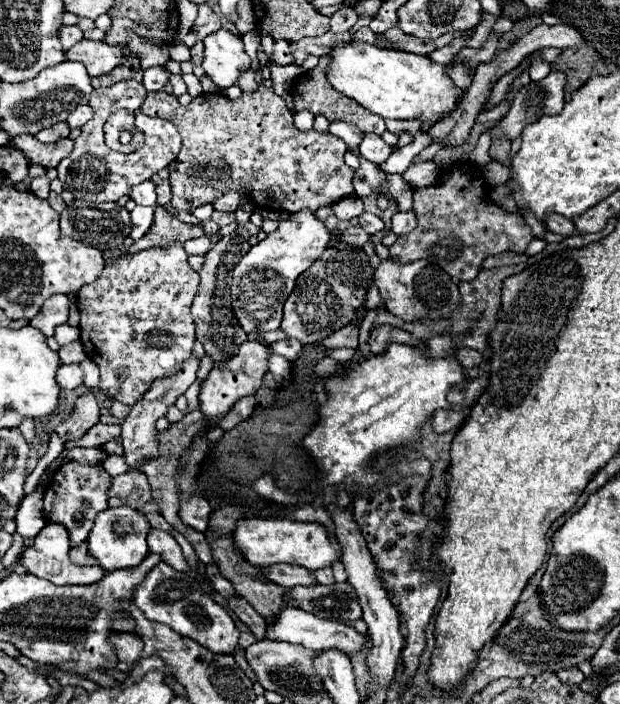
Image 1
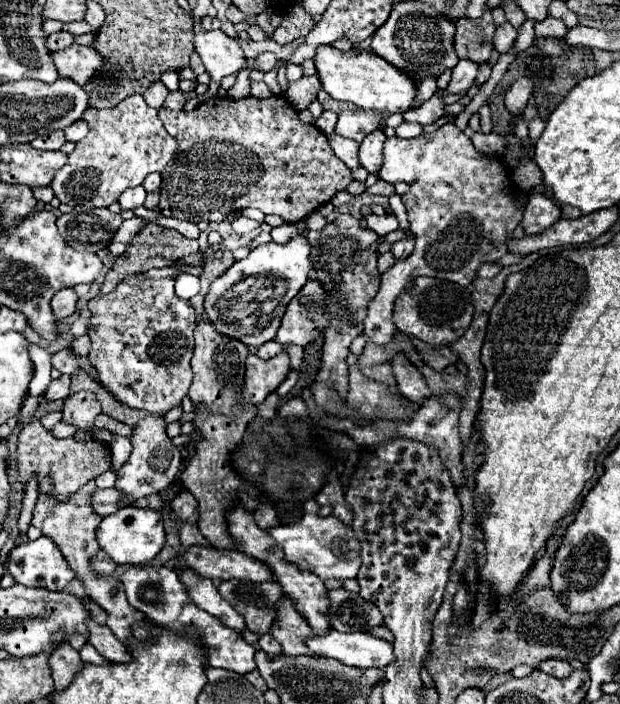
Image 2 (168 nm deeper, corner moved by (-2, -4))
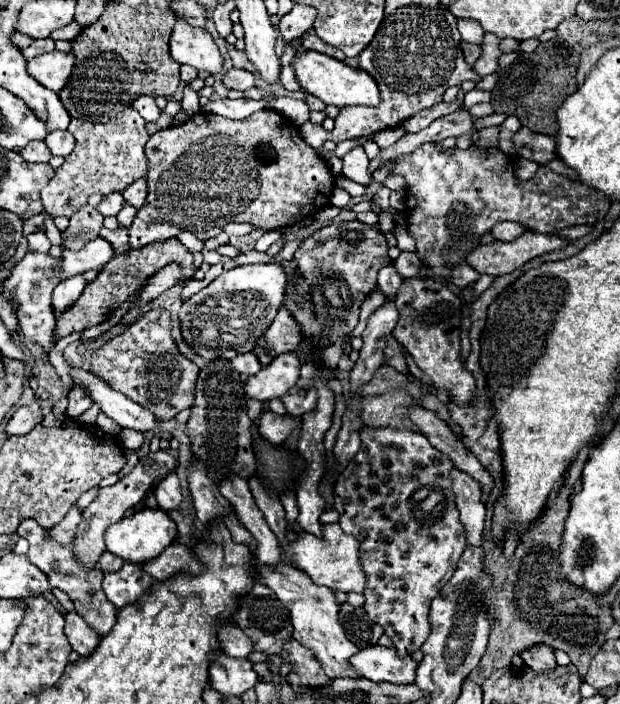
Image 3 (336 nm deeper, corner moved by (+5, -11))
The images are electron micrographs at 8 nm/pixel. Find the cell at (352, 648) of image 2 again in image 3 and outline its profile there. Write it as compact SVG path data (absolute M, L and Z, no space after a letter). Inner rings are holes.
M370 646L360 650L350 658L352 666L372 682L392 682L392 684L414 684L414 672L418 662L412 656L398 656L394 648Z

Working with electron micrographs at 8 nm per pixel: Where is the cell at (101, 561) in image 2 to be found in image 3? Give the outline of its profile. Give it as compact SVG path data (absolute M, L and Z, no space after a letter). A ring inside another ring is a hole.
M104 552L100 558L100 568L102 572L116 572L124 566L122 560L118 560L118 556L110 556L110 552Z

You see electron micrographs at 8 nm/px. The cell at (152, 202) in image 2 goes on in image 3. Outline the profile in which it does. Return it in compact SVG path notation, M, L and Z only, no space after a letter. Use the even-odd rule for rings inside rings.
M136 180L134 184L126 186L122 190L122 196L126 202L130 202L136 210L140 210L144 206L144 200L146 200L146 180Z

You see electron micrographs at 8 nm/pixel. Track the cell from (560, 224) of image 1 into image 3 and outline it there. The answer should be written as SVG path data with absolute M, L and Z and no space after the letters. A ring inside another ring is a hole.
M498 222L492 230L490 230L490 234L496 238L496 240L500 240L500 242L512 242L514 238L518 238L522 232L526 232L528 228L526 226L522 226L522 224L518 224L518 222Z

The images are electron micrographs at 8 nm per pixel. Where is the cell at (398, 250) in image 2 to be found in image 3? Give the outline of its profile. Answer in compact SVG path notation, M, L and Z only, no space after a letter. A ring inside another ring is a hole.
M388 264L388 266L384 266L384 268L380 270L380 274L378 274L378 286L380 286L382 294L386 296L386 300L392 300L392 298L396 296L396 290L400 288L402 280L404 280L404 278L396 272L394 264Z

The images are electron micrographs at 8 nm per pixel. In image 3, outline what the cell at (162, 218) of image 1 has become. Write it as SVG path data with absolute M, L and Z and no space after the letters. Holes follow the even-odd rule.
M170 238L170 240L158 240L154 244L148 244L146 248L140 248L140 250L130 250L128 254L120 254L116 258L112 258L102 270L100 274L84 288L84 292L80 294L80 298L66 310L66 312L60 312L58 318L56 318L56 330L54 330L54 336L64 338L64 336L70 336L74 332L82 332L90 326L96 326L104 320L106 312L110 312L112 306L118 306L122 304L128 296L132 296L136 290L140 290L146 280L150 276L154 276L158 270L162 270L164 266L168 264L180 264L180 282L188 282L194 274L194 264L192 264L192 252L182 246L176 238Z

